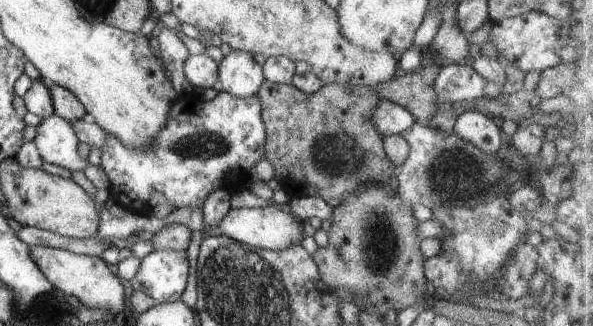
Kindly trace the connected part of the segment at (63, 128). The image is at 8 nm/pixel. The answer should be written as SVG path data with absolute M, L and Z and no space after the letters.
M54 114L44 117L35 128L33 142L46 163L64 167L71 172L83 171L88 167L88 160L78 151L80 140L69 121Z

